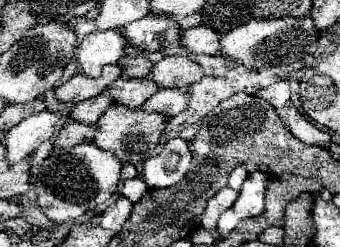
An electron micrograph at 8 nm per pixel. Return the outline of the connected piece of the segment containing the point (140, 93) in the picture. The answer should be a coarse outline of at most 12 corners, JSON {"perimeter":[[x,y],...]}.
{"perimeter":[[121,76],[105,92],[117,104],[139,108],[159,90],[149,80]]}

